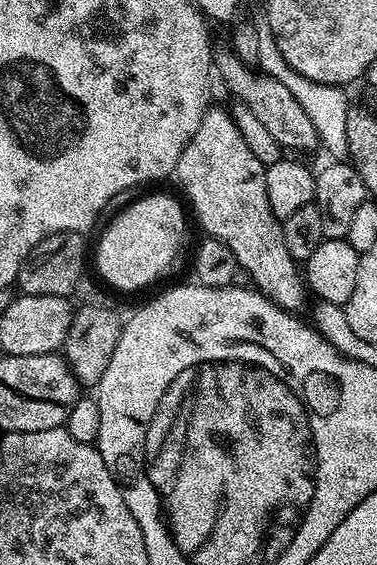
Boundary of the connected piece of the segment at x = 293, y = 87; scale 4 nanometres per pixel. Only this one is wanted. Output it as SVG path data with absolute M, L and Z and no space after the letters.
M265 24L259 26L258 34L258 67L266 75L281 82L281 86L289 89L289 94L293 94L293 98L297 98L297 102L301 102L301 110L305 110L305 114L309 114L309 122L313 122L313 126L317 130L322 151L327 151L331 155L328 157L332 161L346 161L348 155L347 139L345 138L345 118L349 107L347 96L343 93L346 91L340 85L313 82L309 78L297 74L297 70L293 70L293 66L289 66L289 62L285 62L281 50L278 49L277 42L273 38L272 31Z

